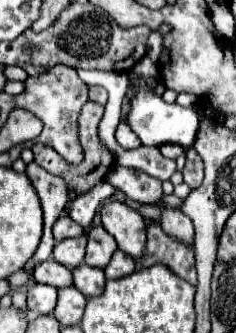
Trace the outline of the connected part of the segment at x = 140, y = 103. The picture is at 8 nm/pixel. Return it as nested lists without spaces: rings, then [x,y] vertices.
[[[146,56],[134,70],[130,70],[130,76],[140,76],[140,88],[134,100],[130,102],[130,112],[128,112],[128,126],[138,134],[144,146],[162,146],[162,144],[178,144],[182,148],[192,148],[196,142],[196,134],[200,128],[200,120],[196,116],[196,110],[192,108],[182,108],[180,104],[166,104],[160,96],[156,96],[150,88],[156,84],[158,76],[158,66],[152,64],[152,60]]]

